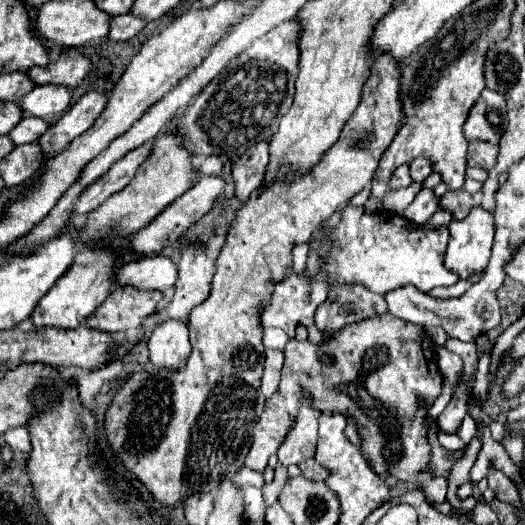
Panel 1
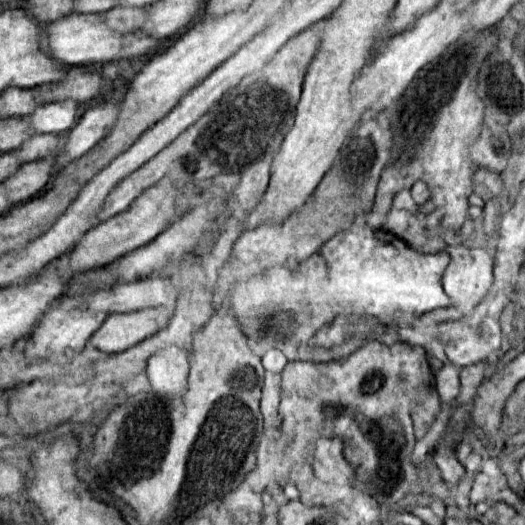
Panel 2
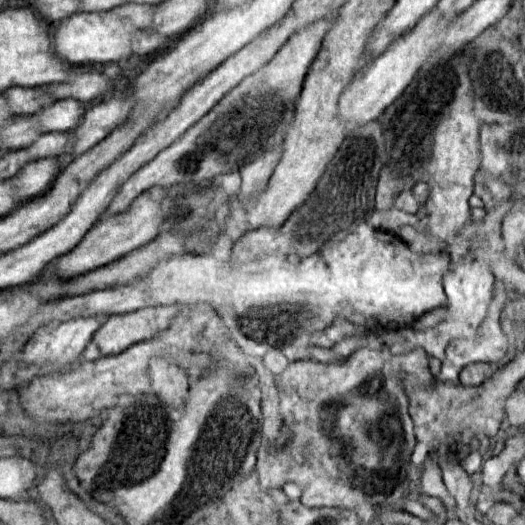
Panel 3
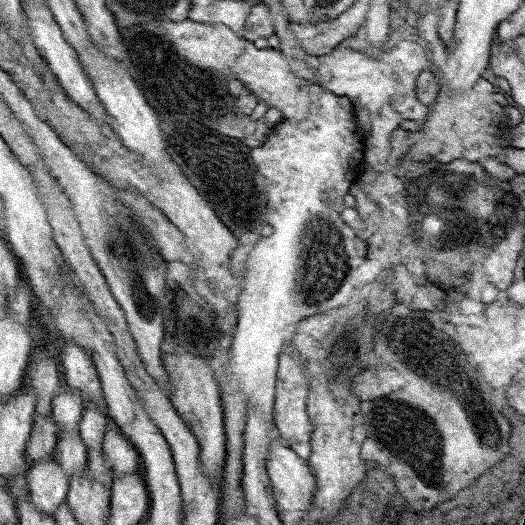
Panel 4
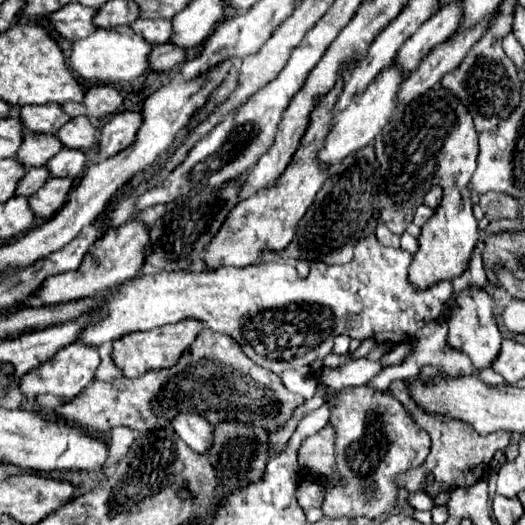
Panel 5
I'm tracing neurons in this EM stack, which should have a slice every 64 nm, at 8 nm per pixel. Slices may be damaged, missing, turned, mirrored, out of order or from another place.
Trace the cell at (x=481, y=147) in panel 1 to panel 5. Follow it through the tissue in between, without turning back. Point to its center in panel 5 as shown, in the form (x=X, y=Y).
(x=497, y=207)

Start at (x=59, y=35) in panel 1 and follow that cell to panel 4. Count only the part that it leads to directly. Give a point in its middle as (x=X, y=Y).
(x=3, y=348)

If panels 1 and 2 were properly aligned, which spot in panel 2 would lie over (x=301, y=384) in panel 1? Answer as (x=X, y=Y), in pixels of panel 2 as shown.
(x=299, y=406)

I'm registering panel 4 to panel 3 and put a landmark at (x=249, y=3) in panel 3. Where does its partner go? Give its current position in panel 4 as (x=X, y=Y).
(x=9, y=205)

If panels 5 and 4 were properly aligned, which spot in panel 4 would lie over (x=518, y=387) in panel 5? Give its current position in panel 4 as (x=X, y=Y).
(x=440, y=57)

